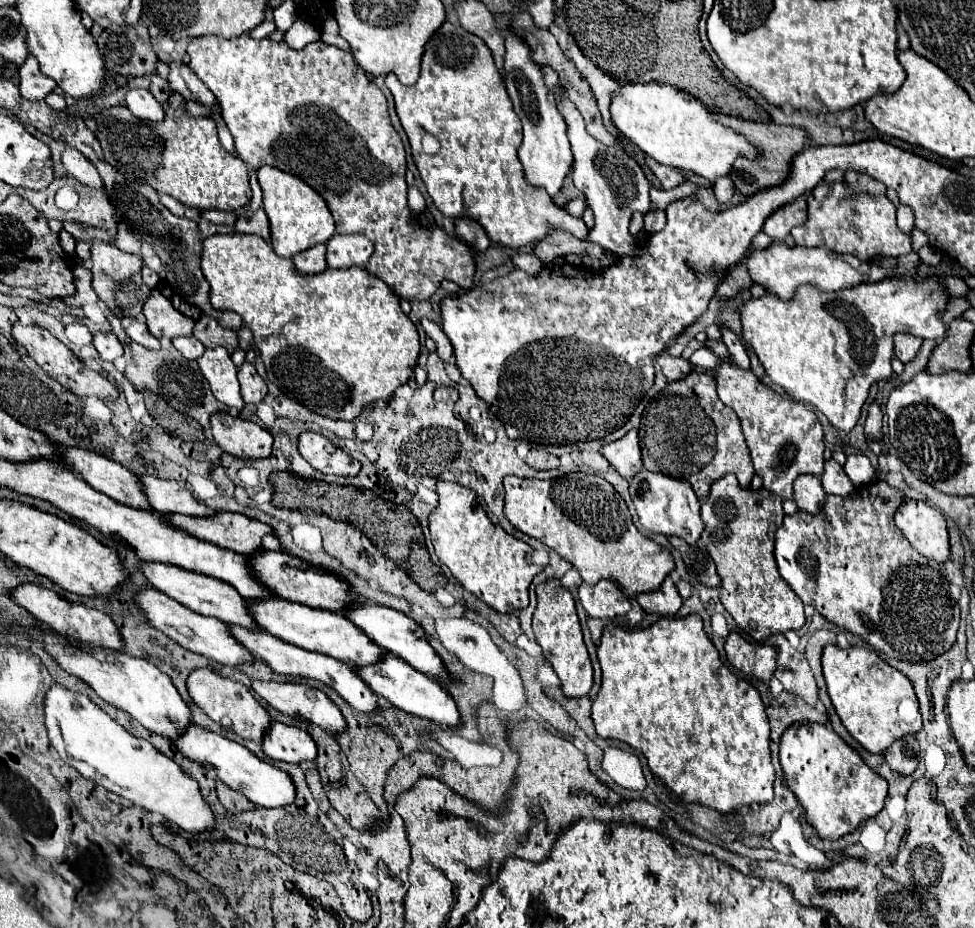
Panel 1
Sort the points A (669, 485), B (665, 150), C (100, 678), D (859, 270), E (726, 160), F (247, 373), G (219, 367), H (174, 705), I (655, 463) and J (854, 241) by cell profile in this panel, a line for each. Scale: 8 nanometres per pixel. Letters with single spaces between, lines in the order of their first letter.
A
B E
C H
D
F
G
I
J

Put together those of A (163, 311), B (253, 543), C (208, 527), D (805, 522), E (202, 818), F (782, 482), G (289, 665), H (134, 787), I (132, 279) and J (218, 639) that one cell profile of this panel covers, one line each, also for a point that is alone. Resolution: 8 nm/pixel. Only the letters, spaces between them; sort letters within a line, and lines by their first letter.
A
B C
D
E H
F
G
I
J

